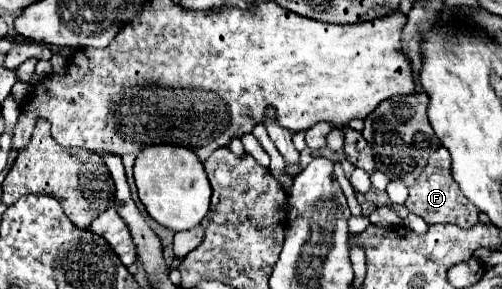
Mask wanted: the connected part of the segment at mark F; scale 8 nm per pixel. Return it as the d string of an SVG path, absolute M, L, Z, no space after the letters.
M447 149L435 151L427 163L427 167L423 169L419 181L415 183L415 187L409 189L409 199L405 203L405 207L423 217L427 221L427 225L437 225L437 223L453 223L459 225L463 229L471 229L473 225L477 225L477 215L479 209L475 209L475 205L471 205L471 201L467 201L467 197L463 197L457 181L451 175L451 153Z

